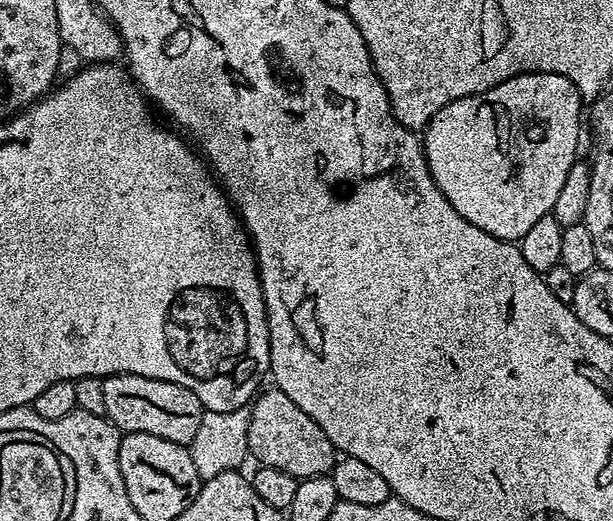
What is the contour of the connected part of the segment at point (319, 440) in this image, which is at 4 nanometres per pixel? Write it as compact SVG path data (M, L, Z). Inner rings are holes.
M275 386L270 390L261 391L255 397L250 411L250 430L246 448L252 451L252 456L257 465L266 468L277 468L286 474L295 476L297 481L305 480L311 476L327 476L336 465L338 453L336 448L326 438L322 426L304 413L302 406L294 406L286 394Z

